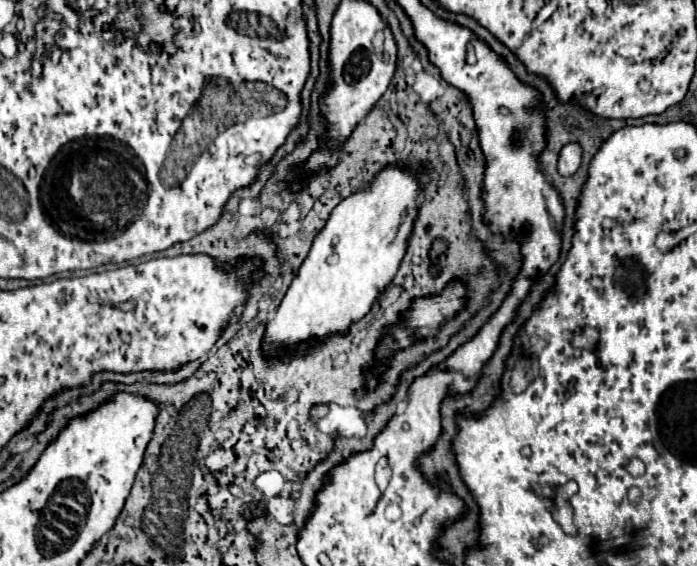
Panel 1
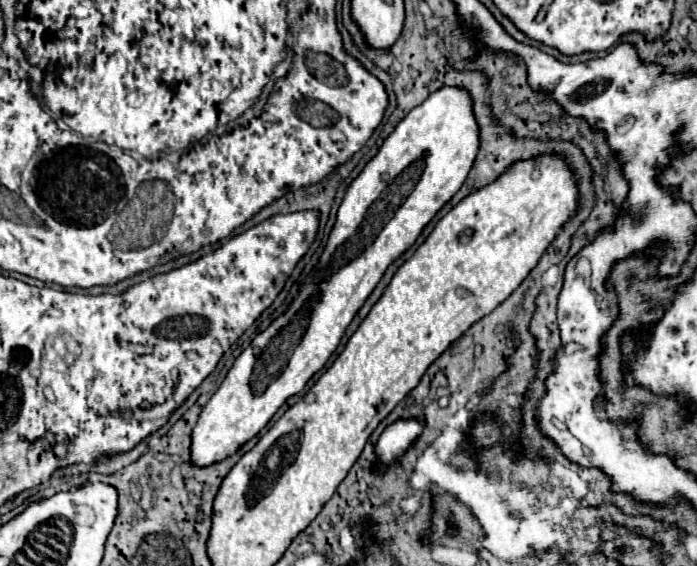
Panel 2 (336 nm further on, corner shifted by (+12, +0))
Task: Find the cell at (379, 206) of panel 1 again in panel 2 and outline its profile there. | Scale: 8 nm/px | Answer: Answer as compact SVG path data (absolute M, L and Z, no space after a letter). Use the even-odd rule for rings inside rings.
M440 88L406 114L406 118L384 140L376 156L348 186L324 252L314 270L304 278L298 298L292 300L286 312L272 320L270 326L252 340L252 348L246 348L236 358L220 388L200 412L192 432L192 462L196 462L196 466L210 466L226 456L232 456L244 442L254 438L270 422L276 410L290 396L298 394L306 382L328 362L338 348L346 326L372 294L386 268L416 242L424 226L460 190L472 168L476 150L478 124L472 114L472 98L466 90Z

